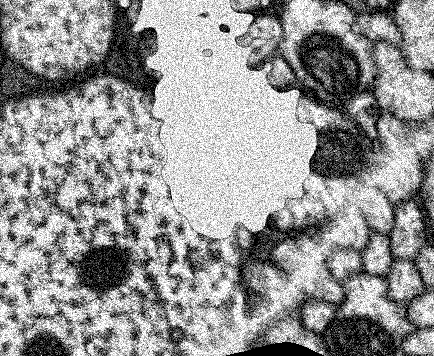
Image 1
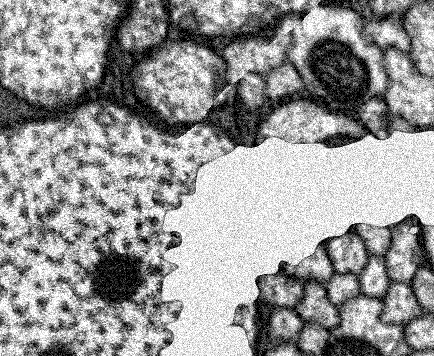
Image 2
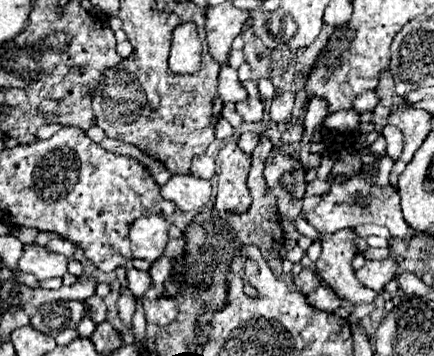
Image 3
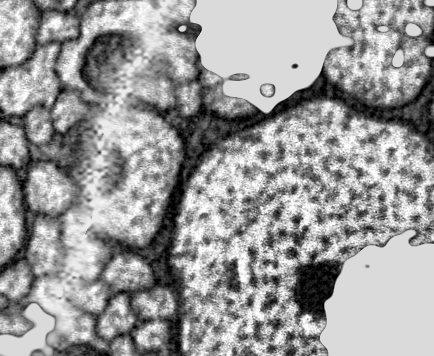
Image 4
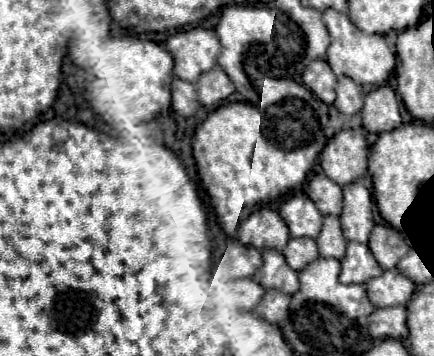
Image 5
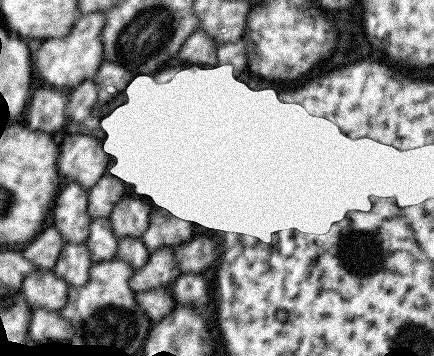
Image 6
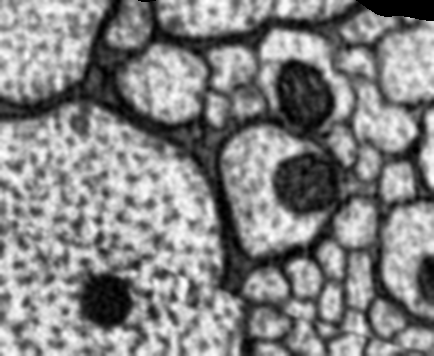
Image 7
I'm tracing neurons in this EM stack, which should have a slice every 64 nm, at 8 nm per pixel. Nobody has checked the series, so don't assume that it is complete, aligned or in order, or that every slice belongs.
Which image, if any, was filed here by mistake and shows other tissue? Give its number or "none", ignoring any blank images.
3

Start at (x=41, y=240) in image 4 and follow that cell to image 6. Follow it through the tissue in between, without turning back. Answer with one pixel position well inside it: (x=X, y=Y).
(x=70, y=219)

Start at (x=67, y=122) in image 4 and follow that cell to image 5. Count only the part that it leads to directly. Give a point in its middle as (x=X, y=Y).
(x=319, y=77)

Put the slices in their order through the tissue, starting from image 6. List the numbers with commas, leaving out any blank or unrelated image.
6, 1, 2, 5, 7, 4

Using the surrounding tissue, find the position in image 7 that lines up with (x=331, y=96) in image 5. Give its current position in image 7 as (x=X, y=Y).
(x=351, y=160)

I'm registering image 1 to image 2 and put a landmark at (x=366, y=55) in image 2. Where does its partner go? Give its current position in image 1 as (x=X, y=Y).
(x=356, y=50)

